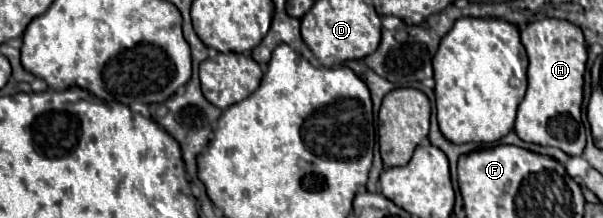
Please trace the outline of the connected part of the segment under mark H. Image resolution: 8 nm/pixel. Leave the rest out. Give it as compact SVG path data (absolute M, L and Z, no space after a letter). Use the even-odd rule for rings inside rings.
M541 19L529 23L521 31L521 43L529 57L527 93L515 117L515 133L519 139L551 145L567 155L581 155L585 149L585 127L581 123L583 75L587 63L587 45L583 31L561 19Z

